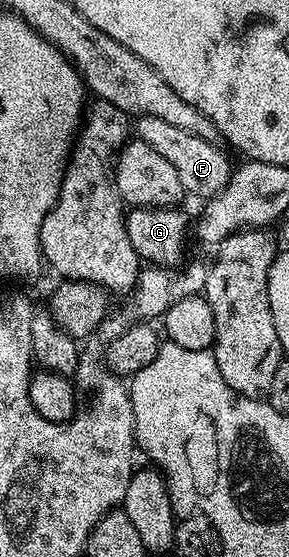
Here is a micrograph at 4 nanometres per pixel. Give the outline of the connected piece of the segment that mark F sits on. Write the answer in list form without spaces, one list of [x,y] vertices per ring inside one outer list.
[[[137,116],[134,120],[135,139],[146,142],[153,150],[158,150],[182,181],[185,193],[191,196],[211,198],[219,194],[230,182],[234,171],[234,164],[228,161],[229,153],[219,143],[211,144],[206,138],[198,138],[198,134],[190,134],[186,130],[178,130],[178,126],[170,126],[170,122],[162,122],[162,118]]]

